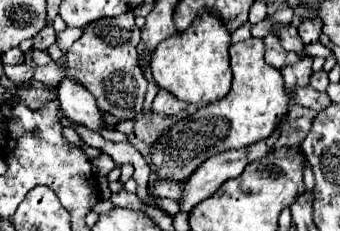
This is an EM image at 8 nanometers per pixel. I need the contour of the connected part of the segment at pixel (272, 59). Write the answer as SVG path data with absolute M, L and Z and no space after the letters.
M268 34L264 38L264 44L266 44L266 62L274 68L284 68L284 66L290 66L290 64L296 64L300 60L298 54L292 54L292 52L286 52L282 46L280 46L280 40L274 36L274 34Z

